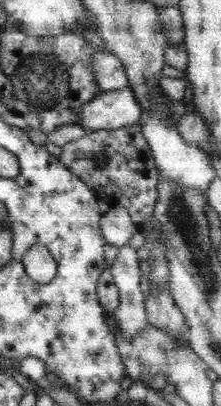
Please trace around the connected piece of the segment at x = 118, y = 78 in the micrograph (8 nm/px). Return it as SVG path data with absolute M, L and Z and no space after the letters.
M110 51L95 52L92 69L95 70L97 82L100 84L100 93L121 91L129 86L130 80L121 59Z

